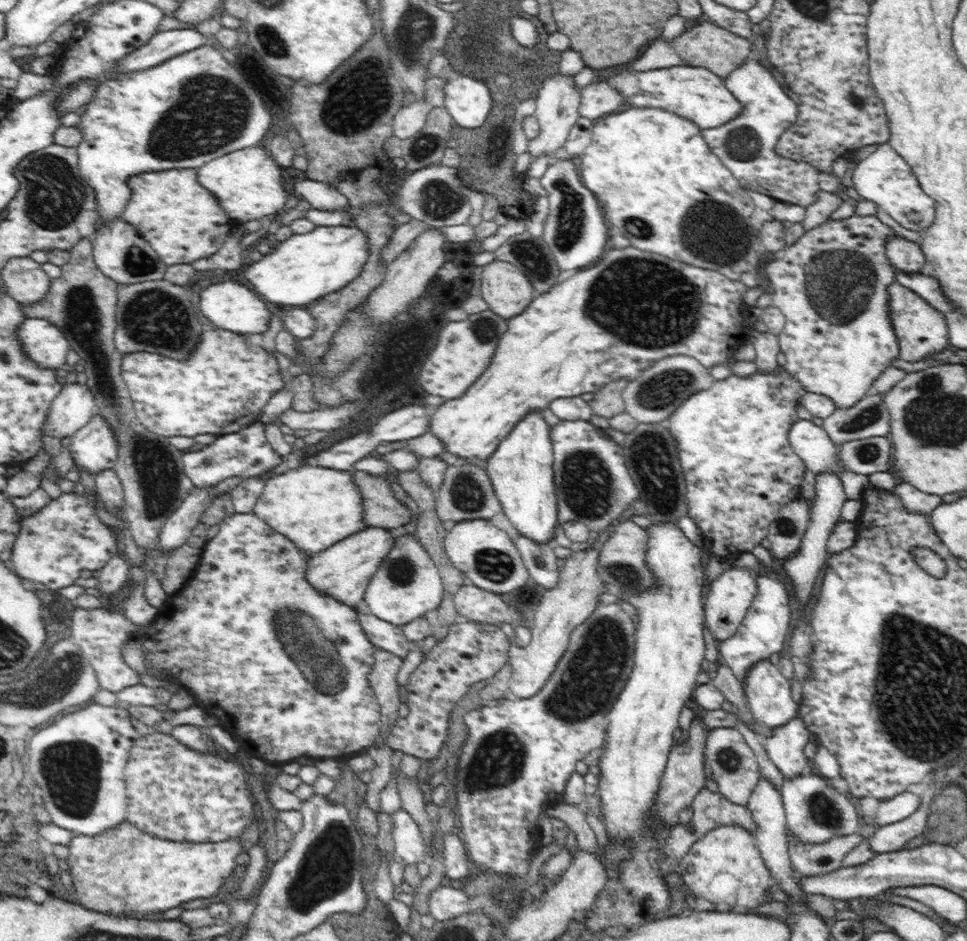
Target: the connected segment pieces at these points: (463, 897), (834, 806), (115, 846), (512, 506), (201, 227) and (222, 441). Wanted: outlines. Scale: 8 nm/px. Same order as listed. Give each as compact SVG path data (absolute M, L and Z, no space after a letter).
M440 886L428 897L428 914L436 921L446 921L456 918L470 910L468 896L459 889Z
M809 769L802 775L785 779L781 787L787 831L800 843L823 843L834 837L849 835L859 830L858 811L846 797L826 783L826 779Z
M127 820L114 828L100 832L98 836L74 834L69 844L68 865L73 890L68 890L69 900L96 912L104 912L118 917L131 917L134 914L150 916L152 913L166 912L196 898L217 895L229 882L228 878L236 866L235 858L244 852L239 838L228 838L220 842L194 843L162 840L142 832Z
M530 411L492 452L485 470L500 501L501 510L511 525L520 535L542 545L553 545L554 531L559 523L552 464L554 451L550 441L550 425L540 411Z
M186 168L186 170L168 170L168 172L146 172L138 174L137 176L132 176L132 178L128 178L128 187L130 187L132 196L130 196L130 200L128 200L126 208L124 208L121 218L136 228L136 231L139 233L141 238L152 246L153 250L156 251L156 255L158 255L166 265L191 264L191 262L196 262L196 260L200 260L200 258L206 258L207 256L216 254L216 252L222 248L222 244L226 242L226 238L230 237L234 227L236 226L231 218L225 214L224 210L222 210L222 207L218 204L215 195L207 188L200 186L196 169Z
M258 421L246 426L240 432L217 435L215 441L205 445L202 450L184 452L183 469L186 479L190 479L195 486L208 488L216 486L230 476L241 476L242 479L258 477L282 464L283 456L275 452L268 443L264 426L264 423Z

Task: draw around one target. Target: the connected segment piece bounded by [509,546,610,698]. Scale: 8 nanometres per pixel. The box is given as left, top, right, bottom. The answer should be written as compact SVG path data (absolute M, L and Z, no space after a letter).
M591 546L582 551L573 551L566 558L566 562L559 569L560 580L556 588L546 590L542 596L542 602L532 612L534 627L531 628L532 640L525 648L512 646L509 653L509 663L513 671L509 682L509 696L515 698L528 698L540 692L552 672L556 670L560 658L568 649L572 630L584 623L596 610L599 596L610 592L596 567L599 559L599 549L591 549Z

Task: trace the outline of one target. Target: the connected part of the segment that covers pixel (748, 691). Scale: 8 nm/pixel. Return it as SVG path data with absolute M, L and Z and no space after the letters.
M769 659L755 662L751 666L743 682L743 691L749 701L753 717L768 729L780 728L798 716L798 703L794 702L790 695L788 677L782 674L779 665L770 663Z

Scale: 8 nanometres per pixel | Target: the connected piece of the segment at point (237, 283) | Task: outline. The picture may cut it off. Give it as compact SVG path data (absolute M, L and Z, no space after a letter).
M240 277L238 280L216 281L215 284L206 285L200 292L199 309L205 318L215 327L238 333L250 335L263 333L268 330L270 310L264 300L252 291L248 284Z

